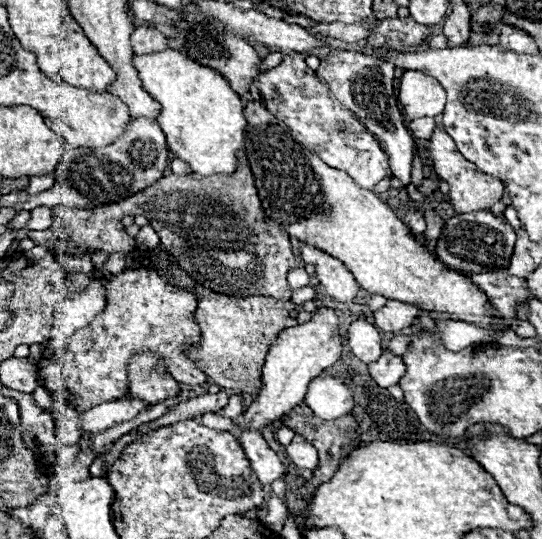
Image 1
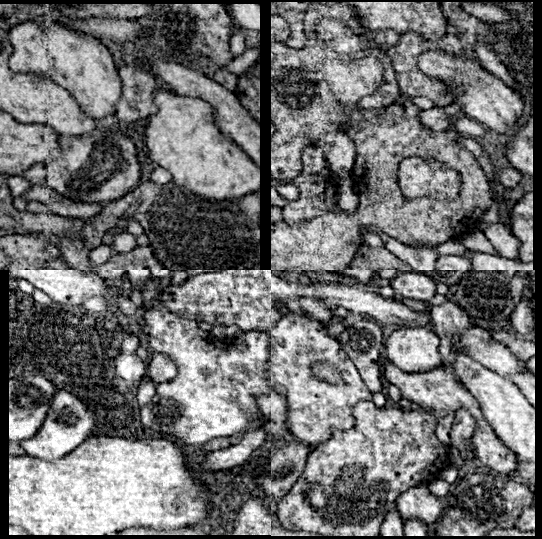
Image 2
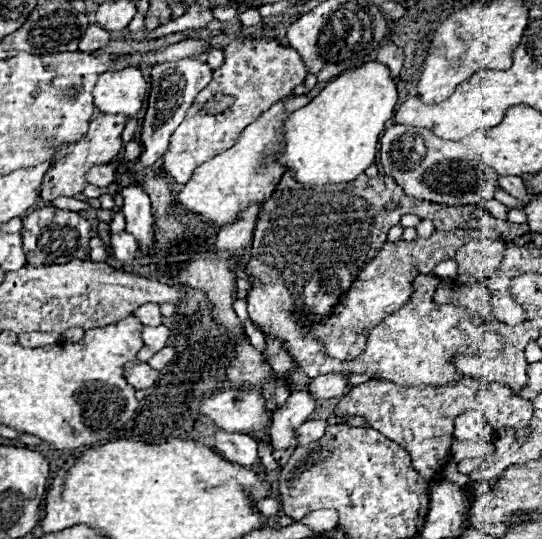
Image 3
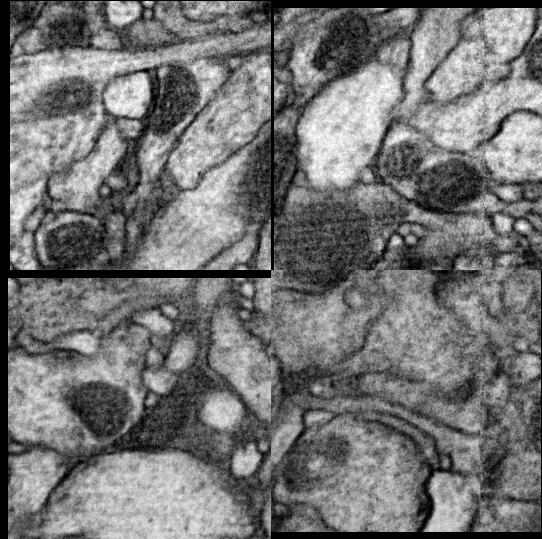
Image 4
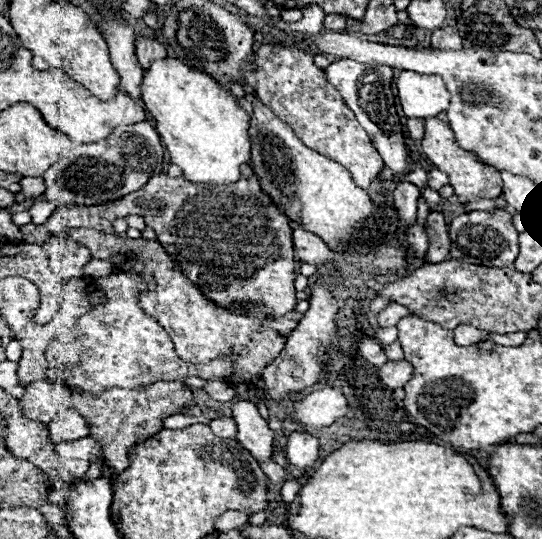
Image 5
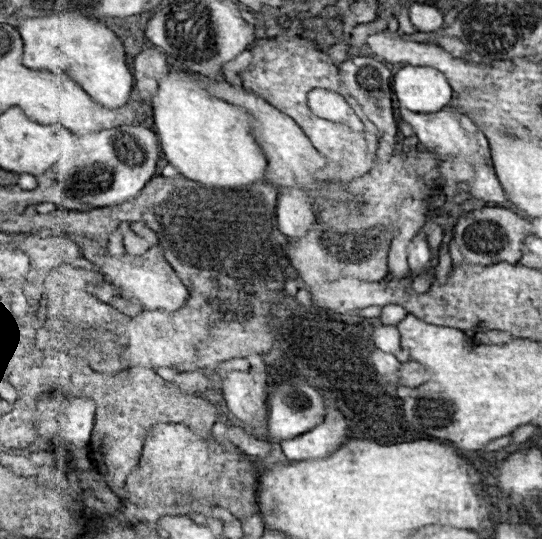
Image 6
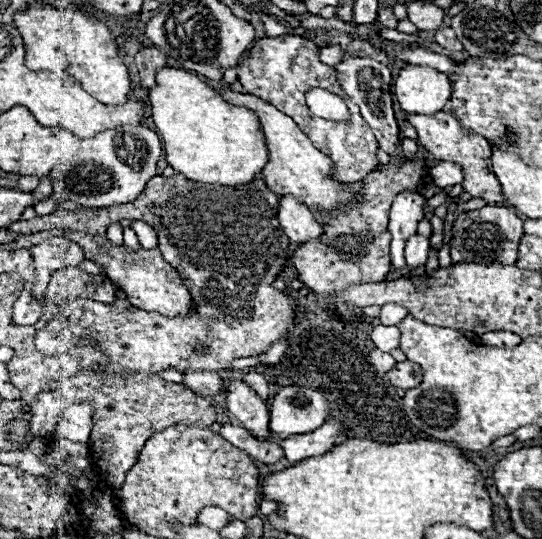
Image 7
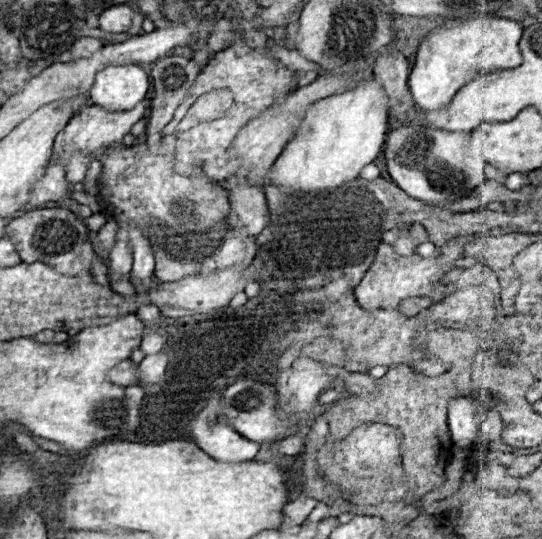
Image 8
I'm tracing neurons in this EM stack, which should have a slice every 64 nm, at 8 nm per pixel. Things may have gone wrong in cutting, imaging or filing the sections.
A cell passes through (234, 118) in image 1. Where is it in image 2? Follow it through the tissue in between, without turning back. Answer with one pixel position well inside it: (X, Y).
(181, 137)

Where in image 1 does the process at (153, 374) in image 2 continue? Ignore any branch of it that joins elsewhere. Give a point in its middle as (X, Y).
(385, 372)

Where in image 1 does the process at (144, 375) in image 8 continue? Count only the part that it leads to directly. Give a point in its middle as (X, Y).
(364, 342)

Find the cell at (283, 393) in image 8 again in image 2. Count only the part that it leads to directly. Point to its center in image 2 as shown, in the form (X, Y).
(486, 100)

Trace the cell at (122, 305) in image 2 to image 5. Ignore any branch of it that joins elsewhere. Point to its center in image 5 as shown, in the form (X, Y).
(389, 317)

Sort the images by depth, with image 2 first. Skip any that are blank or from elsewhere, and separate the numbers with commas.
2, 8, 6, 7, 3, 5, 4, 1

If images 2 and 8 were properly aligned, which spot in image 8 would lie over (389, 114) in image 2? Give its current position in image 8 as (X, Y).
(413, 382)

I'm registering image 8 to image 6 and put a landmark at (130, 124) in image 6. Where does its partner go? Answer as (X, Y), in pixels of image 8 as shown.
(411, 124)

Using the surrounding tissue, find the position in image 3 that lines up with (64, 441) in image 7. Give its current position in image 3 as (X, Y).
(477, 441)

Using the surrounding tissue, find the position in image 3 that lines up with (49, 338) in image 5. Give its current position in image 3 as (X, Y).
(492, 338)

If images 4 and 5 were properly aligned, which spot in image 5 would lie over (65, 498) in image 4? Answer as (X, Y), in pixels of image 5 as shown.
(483, 490)

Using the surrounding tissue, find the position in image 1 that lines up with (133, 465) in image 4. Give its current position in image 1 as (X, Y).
(415, 457)

